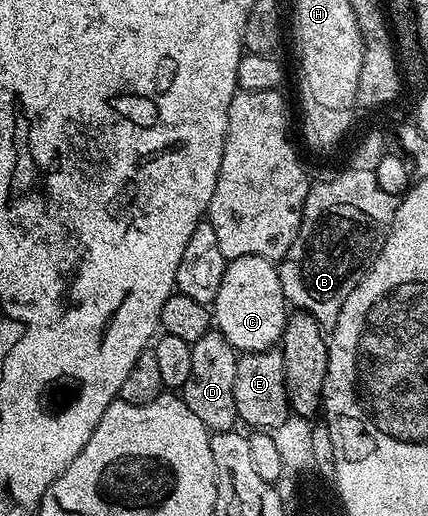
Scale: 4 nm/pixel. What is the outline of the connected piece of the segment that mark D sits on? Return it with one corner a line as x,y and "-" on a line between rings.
216,331
203,335
203,339
192,342
191,379
179,390
181,400
203,419
203,423
213,433
227,433
238,424
237,404
235,403
235,371
237,370
238,350
225,336

